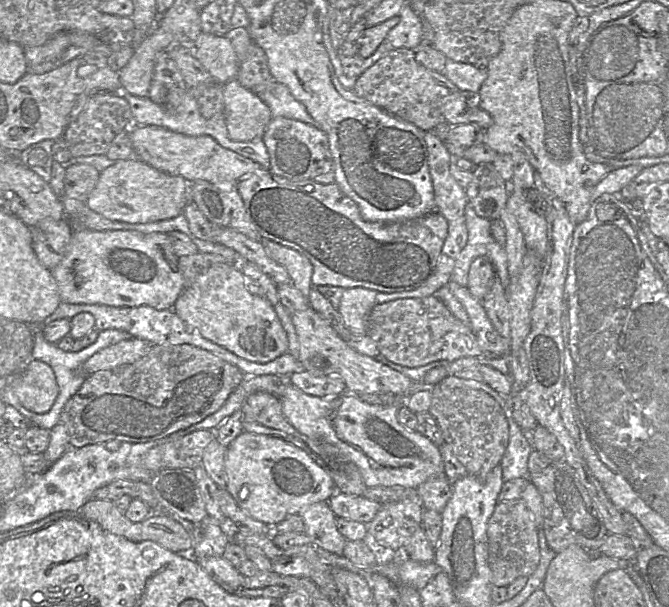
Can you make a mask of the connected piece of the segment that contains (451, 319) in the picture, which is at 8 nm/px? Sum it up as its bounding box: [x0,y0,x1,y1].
[367,296,494,368]

